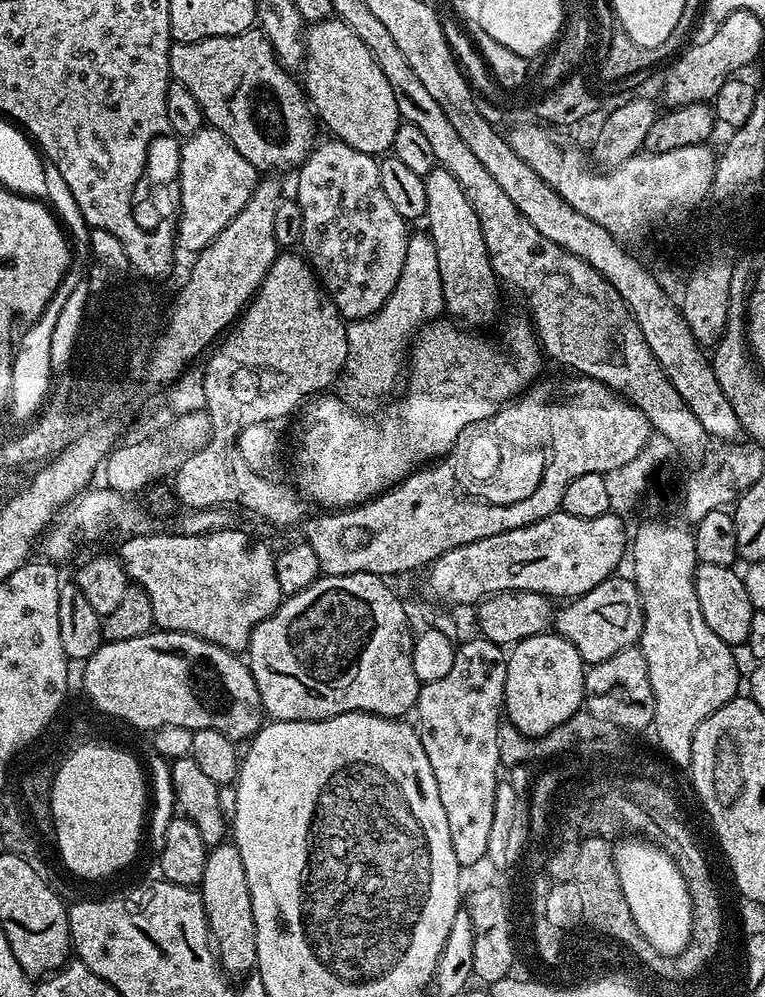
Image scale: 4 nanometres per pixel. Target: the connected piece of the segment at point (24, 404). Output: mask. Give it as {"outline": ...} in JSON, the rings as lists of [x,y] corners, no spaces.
{"outline":[[[74,254],[69,261],[67,273],[64,275],[54,298],[46,306],[46,310],[40,315],[39,319],[33,321],[22,336],[12,357],[12,378],[11,394],[9,396],[8,410],[11,410],[14,419],[27,423],[31,421],[40,410],[51,391],[54,373],[51,366],[50,345],[52,334],[58,317],[66,303],[66,298],[70,297],[76,286],[85,279],[87,257]]]}

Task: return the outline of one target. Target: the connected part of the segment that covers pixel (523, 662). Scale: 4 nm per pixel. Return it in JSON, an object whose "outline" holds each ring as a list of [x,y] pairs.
{"outline":[[[549,630],[539,636],[517,640],[507,653],[503,715],[523,736],[544,736],[562,726],[584,704],[586,665],[566,638]]]}

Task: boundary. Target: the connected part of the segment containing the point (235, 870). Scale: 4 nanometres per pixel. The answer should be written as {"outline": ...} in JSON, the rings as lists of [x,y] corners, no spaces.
{"outline":[[[235,843],[218,844],[209,851],[206,858],[206,874],[202,874],[198,891],[204,903],[208,932],[212,936],[220,967],[232,978],[239,972],[251,973],[256,966],[254,910],[250,902],[250,886],[246,886],[246,870],[242,866],[242,854]]]}

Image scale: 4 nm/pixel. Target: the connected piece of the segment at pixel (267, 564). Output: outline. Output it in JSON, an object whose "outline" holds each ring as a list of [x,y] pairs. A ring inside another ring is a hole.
{"outline":[[[239,527],[211,532],[205,536],[156,536],[157,534],[132,534],[118,551],[118,559],[131,583],[142,586],[150,594],[154,610],[154,625],[166,632],[194,634],[206,642],[214,642],[227,652],[243,653],[247,649],[252,631],[266,618],[276,613],[282,593],[278,586],[276,558],[260,540],[240,532]]]}

